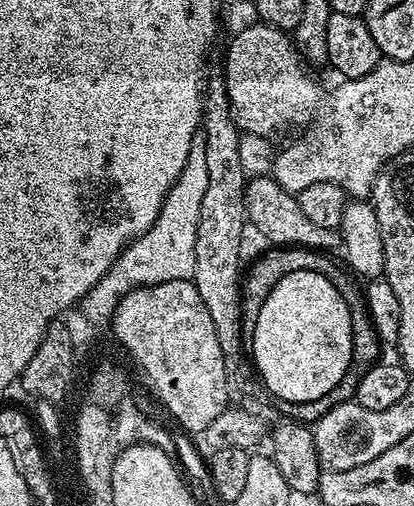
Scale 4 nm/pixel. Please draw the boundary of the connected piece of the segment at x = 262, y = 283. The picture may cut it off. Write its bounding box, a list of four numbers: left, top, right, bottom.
[240,245,384,369]

